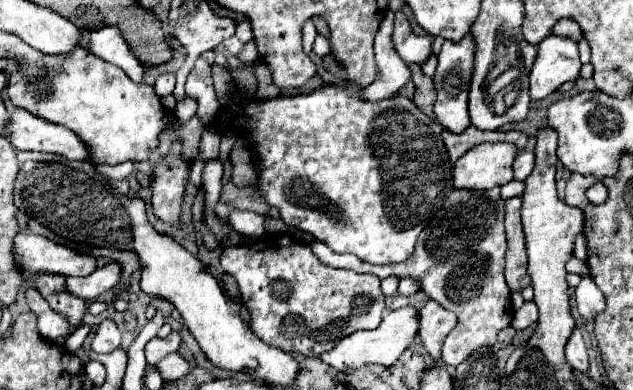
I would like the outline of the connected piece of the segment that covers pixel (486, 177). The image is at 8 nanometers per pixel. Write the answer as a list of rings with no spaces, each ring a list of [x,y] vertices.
[[[509,142],[479,144],[463,154],[453,168],[453,186],[465,190],[491,190],[513,180],[511,164],[517,148]]]

